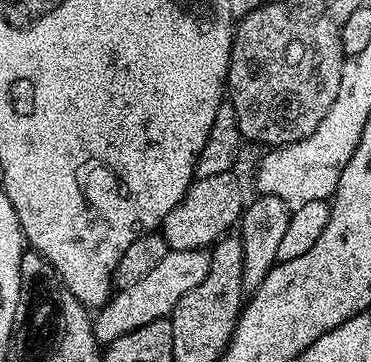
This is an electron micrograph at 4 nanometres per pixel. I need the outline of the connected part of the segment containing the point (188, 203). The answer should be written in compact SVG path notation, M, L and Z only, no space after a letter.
M219 173L219 177L194 178L179 205L175 205L171 213L167 213L159 228L170 251L212 248L232 228L229 226L232 223L234 226L240 220L243 212L241 183L235 176L233 173Z

